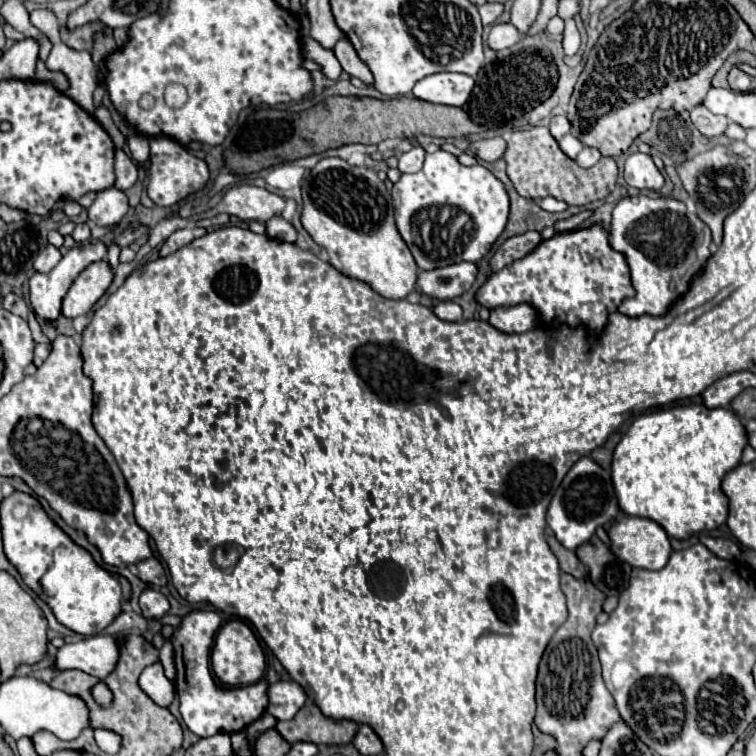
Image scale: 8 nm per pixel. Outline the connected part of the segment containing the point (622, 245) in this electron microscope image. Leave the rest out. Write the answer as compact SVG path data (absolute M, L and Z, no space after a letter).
M635 195L621 199L613 209L609 245L621 253L631 271L635 295L619 305L619 313L627 317L661 315L669 305L689 289L689 279L711 255L711 233L703 221L689 213L683 201L671 197Z

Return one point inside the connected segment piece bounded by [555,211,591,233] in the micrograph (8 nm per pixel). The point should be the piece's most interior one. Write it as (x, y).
(569, 224)

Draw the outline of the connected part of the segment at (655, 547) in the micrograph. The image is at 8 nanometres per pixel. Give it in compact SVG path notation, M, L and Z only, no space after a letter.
M623 515L613 523L609 537L613 553L631 567L663 569L673 551L665 529L651 519Z

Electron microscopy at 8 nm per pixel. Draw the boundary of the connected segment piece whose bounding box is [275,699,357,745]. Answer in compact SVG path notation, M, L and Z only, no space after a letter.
M309 699L293 719L279 721L275 729L289 743L311 741L317 745L341 745L353 741L357 733L357 723L325 717L319 707Z

